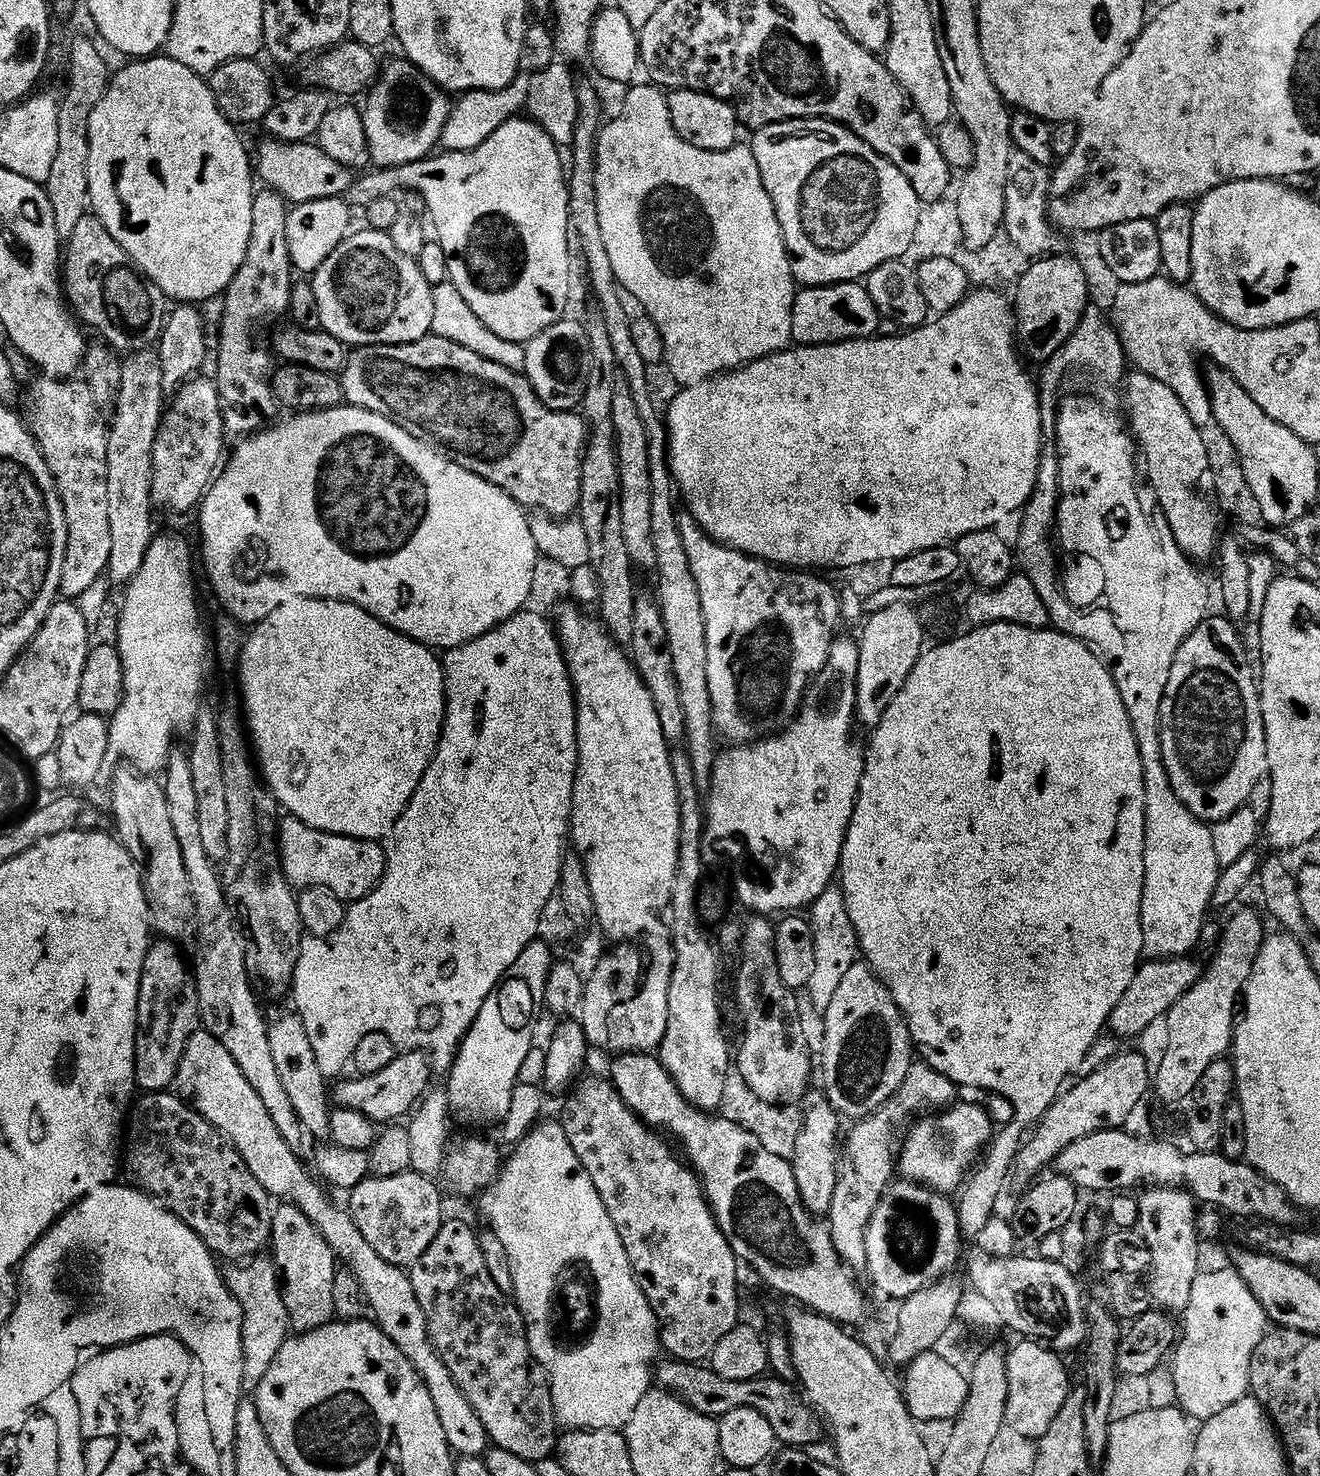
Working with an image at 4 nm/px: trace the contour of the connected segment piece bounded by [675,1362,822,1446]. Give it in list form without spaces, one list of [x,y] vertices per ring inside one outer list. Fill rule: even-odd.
[[[680,1362],[675,1365],[680,1375],[680,1392],[689,1408],[703,1416],[719,1418],[739,1408],[751,1408],[763,1423],[774,1430],[777,1441],[784,1446],[804,1446],[812,1444],[822,1436],[822,1424],[815,1411],[803,1399],[791,1392],[792,1388],[779,1378],[761,1378],[730,1382],[723,1380],[711,1367],[697,1366],[692,1362]]]

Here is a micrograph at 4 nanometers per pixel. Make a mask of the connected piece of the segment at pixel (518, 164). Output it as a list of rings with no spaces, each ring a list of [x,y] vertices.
[[[513,118],[505,121],[498,126],[490,138],[476,149],[469,152],[451,152],[445,151],[444,156],[433,154],[427,160],[419,160],[413,164],[403,164],[397,168],[384,170],[372,170],[369,176],[353,179],[350,190],[343,194],[343,201],[353,210],[365,210],[376,199],[382,199],[389,195],[388,176],[392,179],[392,184],[399,190],[417,192],[425,199],[427,215],[432,218],[432,224],[436,227],[435,243],[440,245],[441,250],[447,255],[446,266],[448,267],[448,280],[458,290],[458,294],[466,300],[466,306],[478,316],[485,326],[498,338],[506,342],[525,345],[528,341],[533,340],[542,330],[554,326],[565,315],[568,308],[568,295],[572,292],[572,260],[568,257],[570,243],[567,234],[567,216],[568,216],[568,181],[566,179],[566,164],[560,161],[561,149],[558,145],[535,123],[529,118]]]

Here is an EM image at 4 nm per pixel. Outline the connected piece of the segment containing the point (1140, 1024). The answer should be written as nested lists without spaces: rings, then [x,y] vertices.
[[[1173,958],[1141,963],[1136,969],[1125,993],[1112,1010],[1110,1032],[1113,1037],[1140,1036],[1156,1019],[1167,1017],[1168,1012],[1193,986],[1200,981],[1201,965],[1196,965],[1192,958]]]

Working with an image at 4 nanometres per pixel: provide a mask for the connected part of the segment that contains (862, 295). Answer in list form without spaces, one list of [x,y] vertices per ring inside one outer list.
[[[863,283],[804,286],[797,291],[796,301],[792,307],[792,338],[800,346],[805,344],[841,344],[847,340],[866,340],[879,333],[881,321],[880,311],[874,306],[868,289]]]

